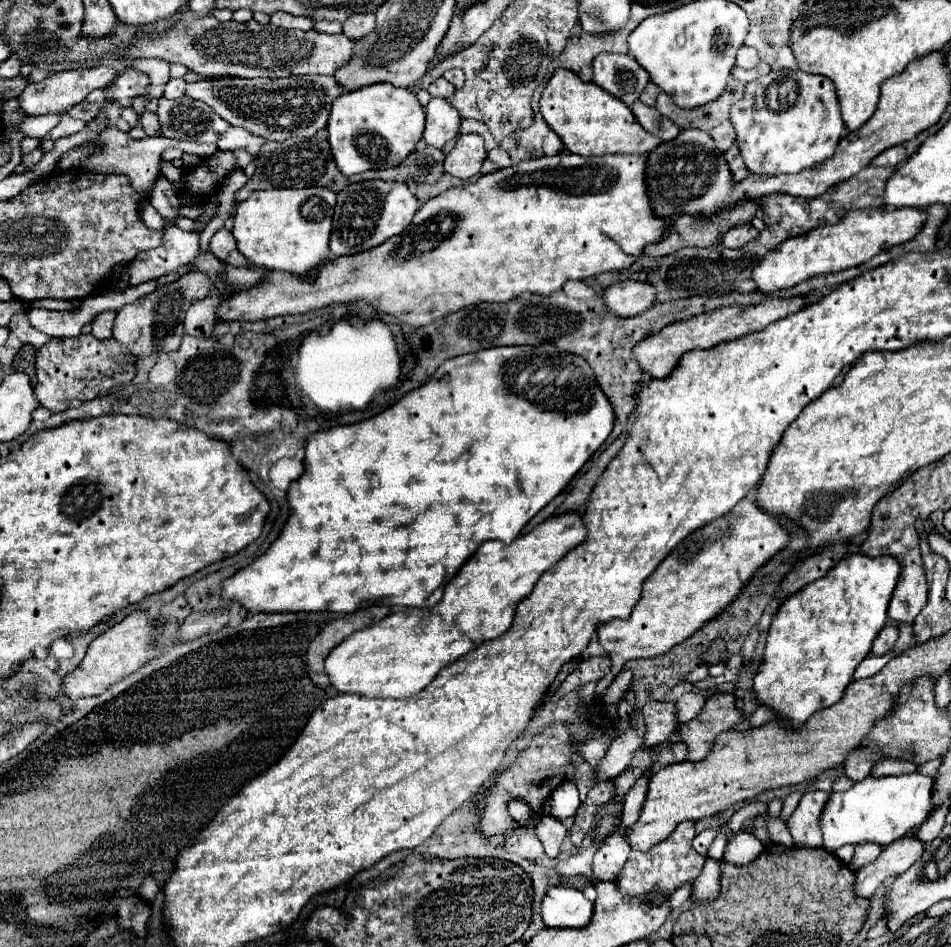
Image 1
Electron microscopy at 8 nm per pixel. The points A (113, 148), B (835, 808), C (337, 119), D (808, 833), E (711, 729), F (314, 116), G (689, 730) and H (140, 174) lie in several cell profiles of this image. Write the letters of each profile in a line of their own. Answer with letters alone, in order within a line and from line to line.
A H
B
C
D
E G
F

